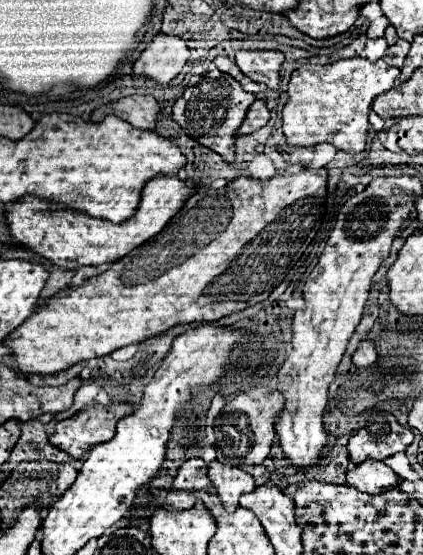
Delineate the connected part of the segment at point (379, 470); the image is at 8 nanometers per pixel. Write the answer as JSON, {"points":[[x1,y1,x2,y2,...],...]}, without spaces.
{"points":[[371,459,359,463,353,471,347,473,345,479,347,485,369,495,379,495,387,489,393,489,401,481,401,477,393,469,389,469,383,461,371,461]]}

